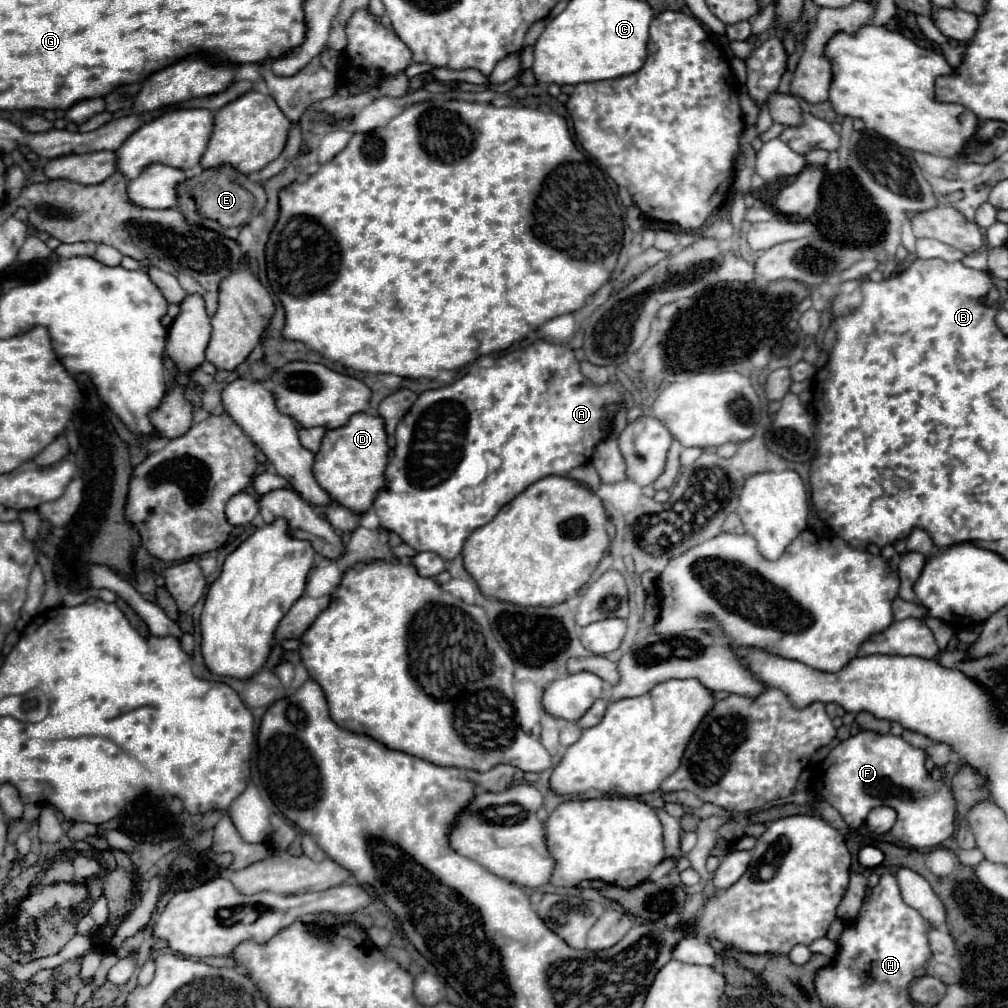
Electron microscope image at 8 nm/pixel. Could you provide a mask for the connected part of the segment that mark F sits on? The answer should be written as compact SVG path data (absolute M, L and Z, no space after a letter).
M859 731L841 741L823 761L819 795L843 815L851 831L863 825L871 809L887 805L897 813L897 821L891 829L895 839L916 850L937 847L955 831L955 797L943 779L929 781L923 759L925 751L909 745L903 737Z

